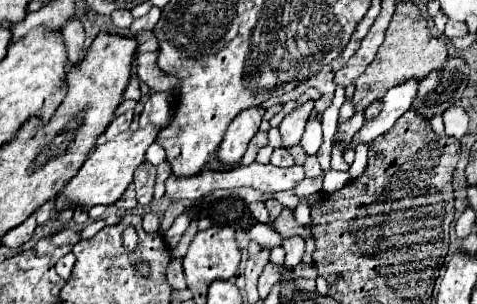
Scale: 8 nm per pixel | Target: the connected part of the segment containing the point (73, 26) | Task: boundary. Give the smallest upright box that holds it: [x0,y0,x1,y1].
[63,20,85,66]

